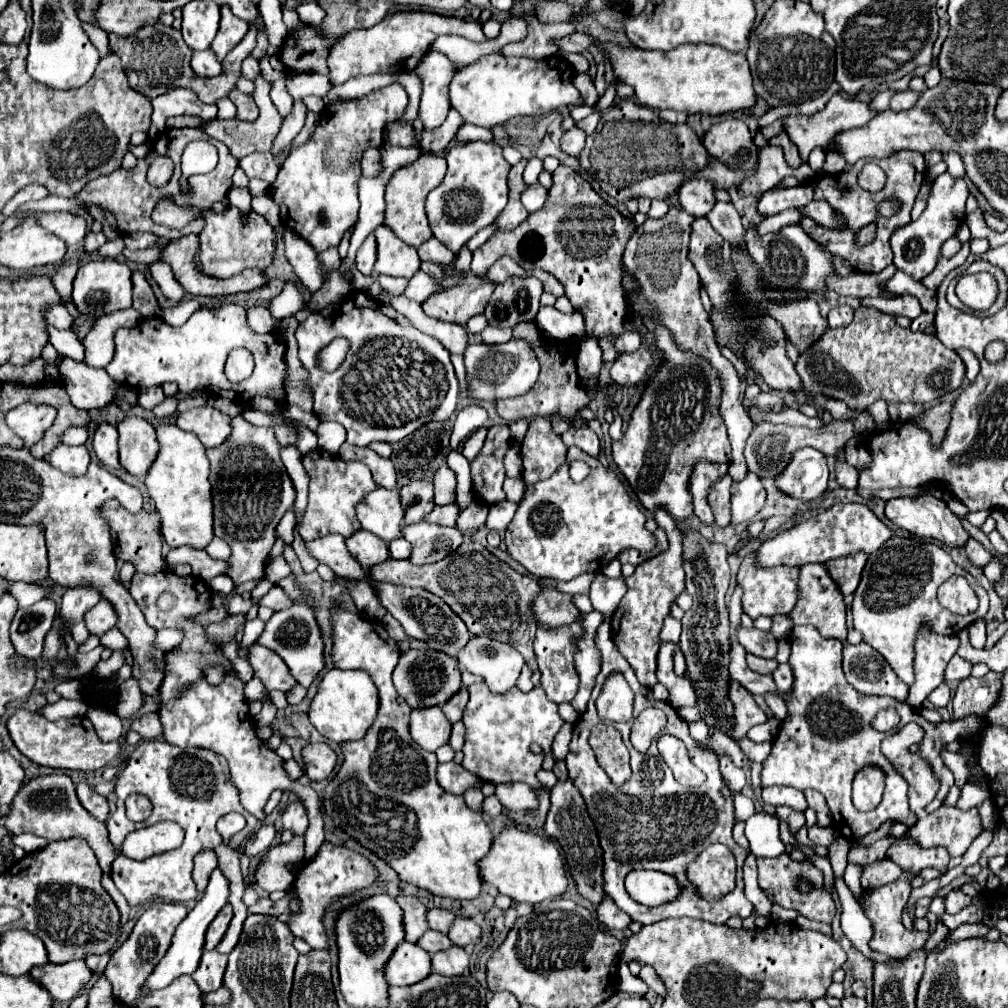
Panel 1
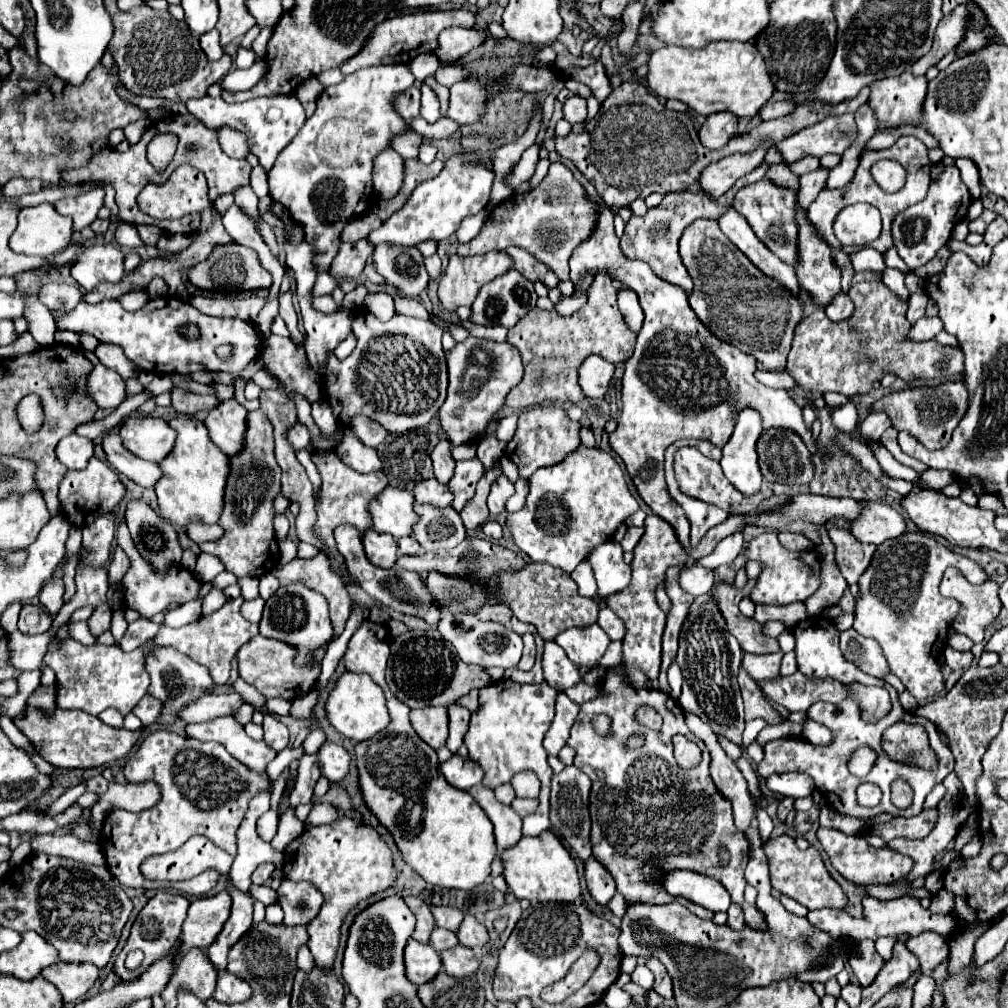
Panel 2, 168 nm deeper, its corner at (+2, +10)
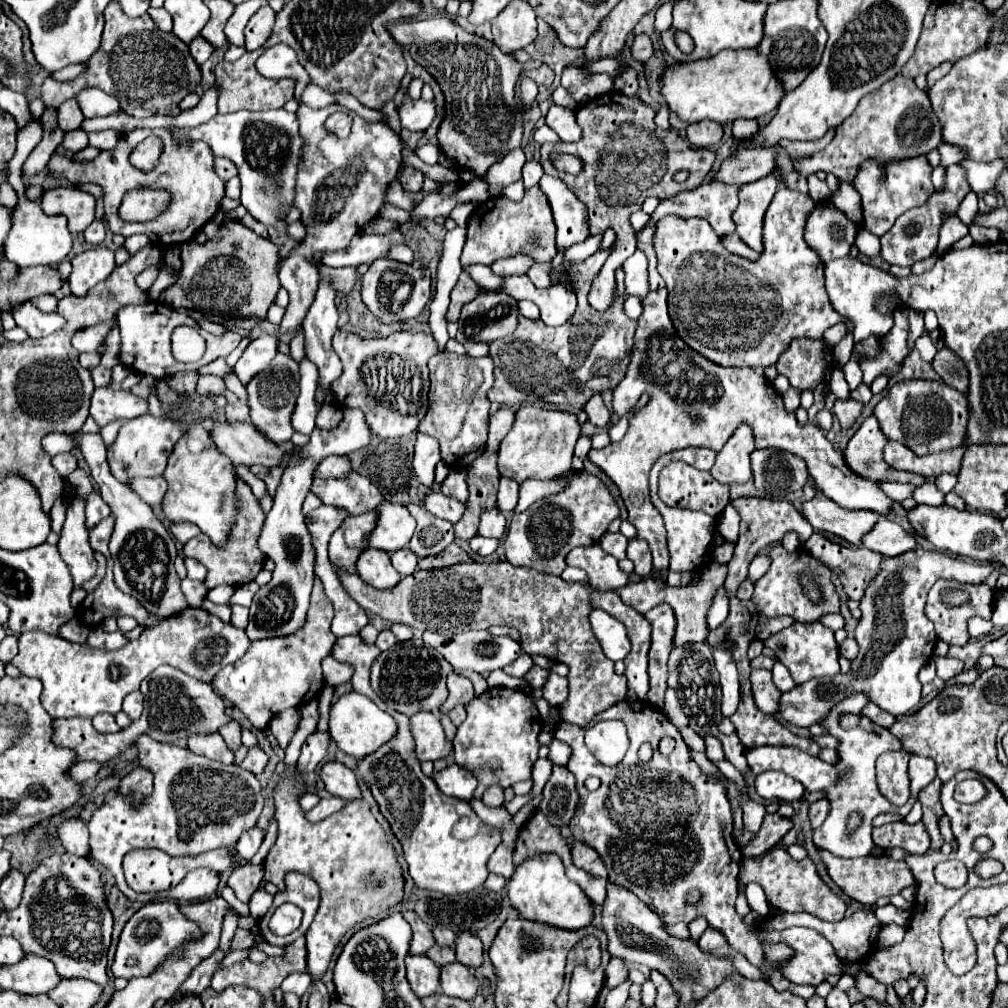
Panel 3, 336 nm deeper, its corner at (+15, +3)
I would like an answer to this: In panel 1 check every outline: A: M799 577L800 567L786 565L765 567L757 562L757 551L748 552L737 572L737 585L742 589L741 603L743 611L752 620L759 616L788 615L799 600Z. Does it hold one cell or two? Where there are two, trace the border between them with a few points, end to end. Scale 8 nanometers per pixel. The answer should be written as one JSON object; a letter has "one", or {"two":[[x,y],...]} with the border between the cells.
{"A":"one"}

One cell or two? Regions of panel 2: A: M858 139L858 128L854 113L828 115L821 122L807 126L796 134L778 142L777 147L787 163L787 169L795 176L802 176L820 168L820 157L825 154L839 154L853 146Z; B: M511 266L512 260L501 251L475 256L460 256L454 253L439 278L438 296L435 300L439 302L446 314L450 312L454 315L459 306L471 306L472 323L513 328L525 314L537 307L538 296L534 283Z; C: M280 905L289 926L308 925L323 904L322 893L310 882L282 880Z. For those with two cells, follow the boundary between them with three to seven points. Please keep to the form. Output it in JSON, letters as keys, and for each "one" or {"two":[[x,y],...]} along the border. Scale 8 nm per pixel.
{"A":{"two":[[818,159],[815,156],[806,155],[794,161],[786,162]]},"B":{"two":[[510,267],[488,281],[477,292],[471,307]]},"C":"one"}

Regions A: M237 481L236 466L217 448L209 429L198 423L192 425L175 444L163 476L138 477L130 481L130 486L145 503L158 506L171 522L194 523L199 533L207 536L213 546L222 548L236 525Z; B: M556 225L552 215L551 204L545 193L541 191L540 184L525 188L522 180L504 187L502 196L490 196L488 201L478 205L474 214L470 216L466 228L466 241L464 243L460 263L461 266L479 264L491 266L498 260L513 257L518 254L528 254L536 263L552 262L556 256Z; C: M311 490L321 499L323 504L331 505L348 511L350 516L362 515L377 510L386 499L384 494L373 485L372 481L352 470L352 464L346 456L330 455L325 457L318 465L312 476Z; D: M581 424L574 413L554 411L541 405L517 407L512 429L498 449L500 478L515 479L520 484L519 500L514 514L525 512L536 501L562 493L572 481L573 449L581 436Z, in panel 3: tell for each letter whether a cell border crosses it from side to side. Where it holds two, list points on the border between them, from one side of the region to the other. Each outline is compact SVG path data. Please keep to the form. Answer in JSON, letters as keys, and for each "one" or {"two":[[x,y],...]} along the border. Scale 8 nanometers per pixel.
{"A":{"two":[[163,476],[167,483],[167,488],[160,507]]},"B":{"two":[[525,188],[524,193],[518,200],[502,196]]},"C":{"two":[[352,470],[341,477],[315,477],[313,479]]},"D":{"two":[[571,470],[550,478],[528,478],[519,483]]}}

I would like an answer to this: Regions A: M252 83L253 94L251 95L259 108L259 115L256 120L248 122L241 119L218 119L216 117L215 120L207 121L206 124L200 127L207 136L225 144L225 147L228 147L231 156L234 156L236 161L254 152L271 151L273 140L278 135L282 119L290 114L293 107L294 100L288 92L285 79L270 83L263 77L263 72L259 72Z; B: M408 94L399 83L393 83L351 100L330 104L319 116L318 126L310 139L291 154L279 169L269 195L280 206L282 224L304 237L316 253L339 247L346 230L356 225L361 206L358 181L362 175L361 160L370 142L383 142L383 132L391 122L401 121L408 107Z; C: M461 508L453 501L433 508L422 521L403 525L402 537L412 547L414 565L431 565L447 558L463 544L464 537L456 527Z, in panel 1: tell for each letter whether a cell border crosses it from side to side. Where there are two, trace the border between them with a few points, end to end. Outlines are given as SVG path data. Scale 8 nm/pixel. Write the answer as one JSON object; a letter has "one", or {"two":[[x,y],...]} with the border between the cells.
{"A":{"two":[[271,83],[268,95],[277,112],[282,117]]},"B":"one","C":{"two":[[422,521],[427,520],[439,525],[455,527]]}}

